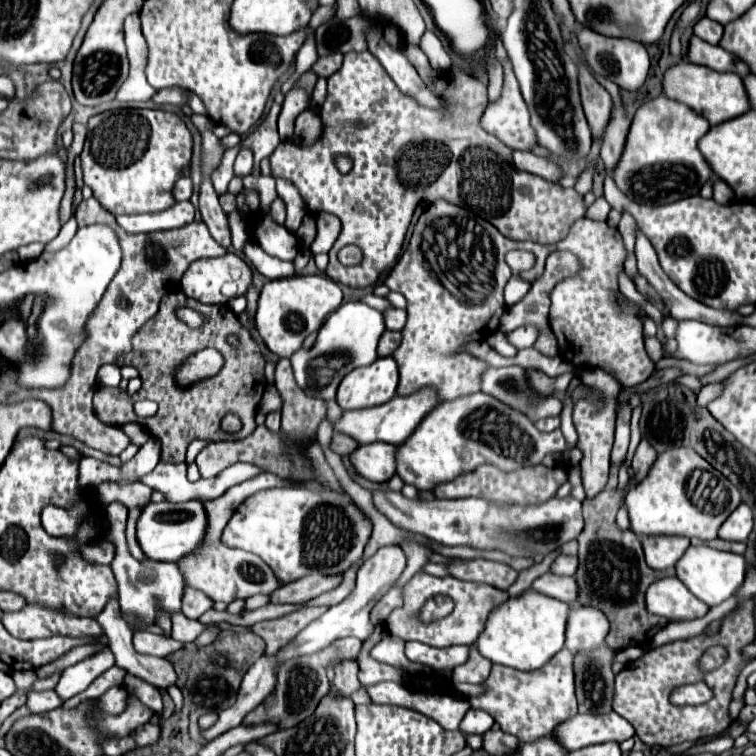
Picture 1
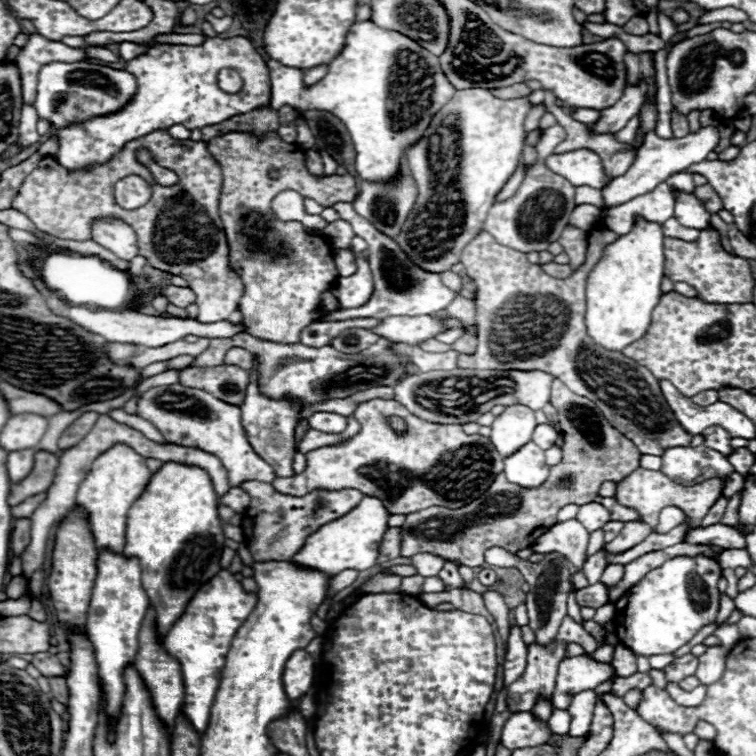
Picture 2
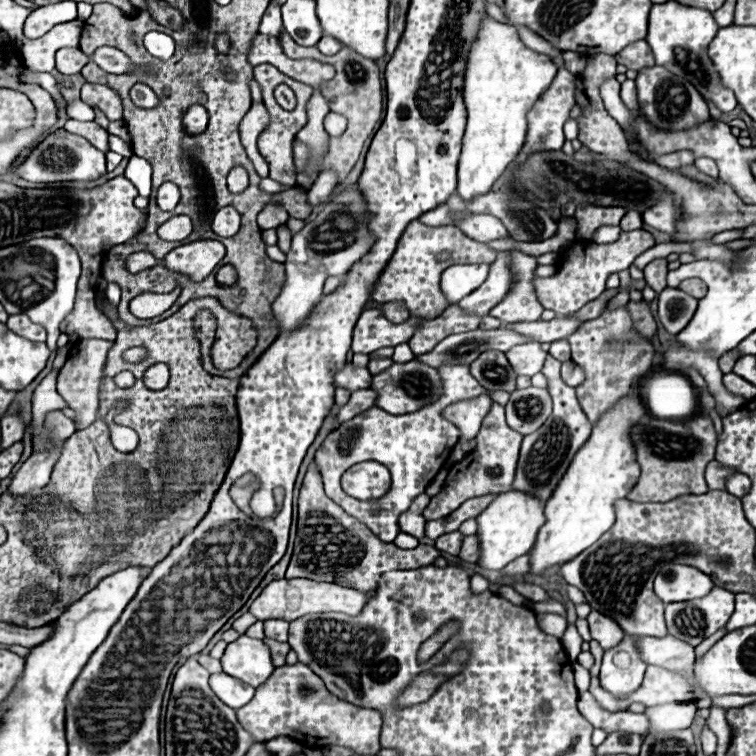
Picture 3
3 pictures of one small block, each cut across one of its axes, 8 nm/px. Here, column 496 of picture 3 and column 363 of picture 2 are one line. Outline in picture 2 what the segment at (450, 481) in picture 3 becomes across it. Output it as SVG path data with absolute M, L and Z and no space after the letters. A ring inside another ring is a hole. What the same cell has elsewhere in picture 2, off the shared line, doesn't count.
M380 398L364 402L354 412L354 418L362 424L356 436L352 436L348 442L338 446L322 446L310 450L306 454L308 464L304 474L296 474L292 478L276 478L272 486L278 492L290 496L304 496L314 488L328 488L328 490L358 488L362 494L378 496L390 514L410 514L424 510L428 506L446 506L446 508L466 506L468 502L480 498L484 490L488 490L488 486L494 482L494 478L502 472L504 464L492 442L480 434L466 434L462 430L462 424L424 422L422 418L416 418L406 406L400 406L400 402L380 400ZM386 416L402 416L410 426L410 436L394 436L392 430L386 428Z

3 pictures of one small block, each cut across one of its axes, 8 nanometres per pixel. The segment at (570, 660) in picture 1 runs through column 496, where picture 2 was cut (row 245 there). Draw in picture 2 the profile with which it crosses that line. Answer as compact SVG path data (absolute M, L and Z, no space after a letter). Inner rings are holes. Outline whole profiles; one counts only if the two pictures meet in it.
M716 228L700 230L698 240L686 242L678 238L664 238L666 266L664 274L672 282L686 282L698 290L698 298L712 304L746 304L752 302L754 278L746 258L728 254L722 248L722 236Z

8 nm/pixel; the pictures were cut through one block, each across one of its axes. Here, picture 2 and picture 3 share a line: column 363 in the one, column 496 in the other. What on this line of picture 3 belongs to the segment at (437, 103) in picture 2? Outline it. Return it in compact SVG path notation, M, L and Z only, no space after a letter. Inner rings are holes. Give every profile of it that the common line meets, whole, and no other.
M486 18L478 32L478 40L472 44L464 78L468 126L458 164L458 194L462 200L490 192L498 176L518 156L528 130L526 114L550 88L556 72L558 68L550 58L534 54L522 44L514 26Z

